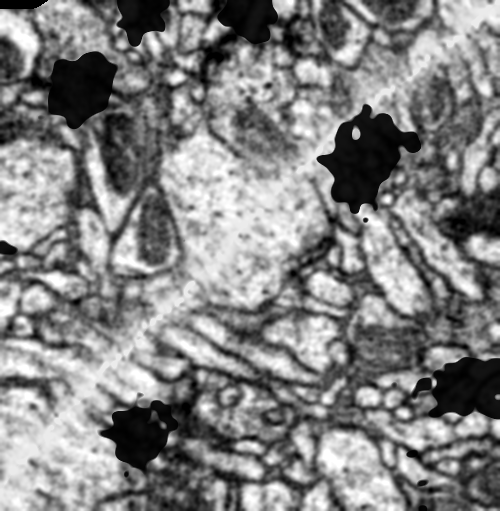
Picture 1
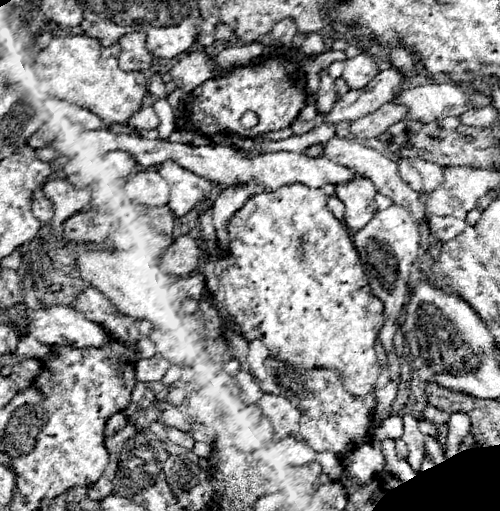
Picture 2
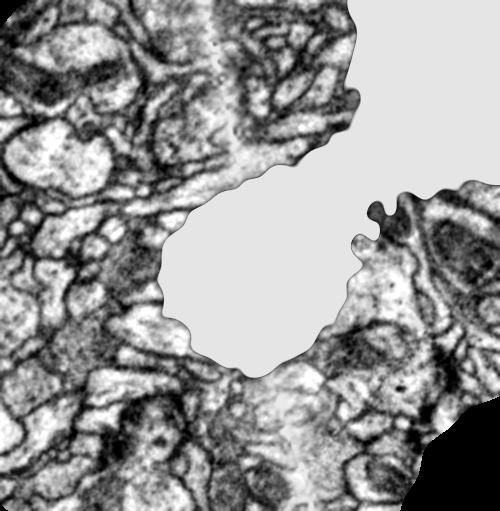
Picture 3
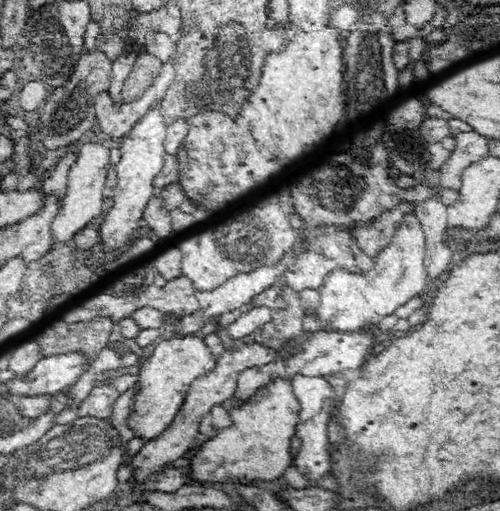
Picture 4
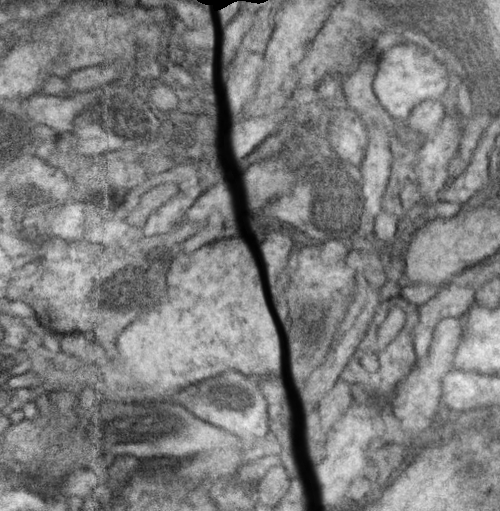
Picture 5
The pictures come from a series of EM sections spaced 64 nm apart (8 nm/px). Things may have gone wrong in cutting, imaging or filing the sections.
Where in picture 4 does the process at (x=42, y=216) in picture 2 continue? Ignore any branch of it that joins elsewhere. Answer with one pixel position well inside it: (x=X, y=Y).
(x=28, y=353)

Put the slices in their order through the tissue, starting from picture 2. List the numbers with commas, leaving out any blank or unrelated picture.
2, 3, 1, 5, 4

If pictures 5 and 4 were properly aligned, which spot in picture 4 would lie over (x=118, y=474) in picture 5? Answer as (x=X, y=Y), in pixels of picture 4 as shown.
(x=412, y=48)

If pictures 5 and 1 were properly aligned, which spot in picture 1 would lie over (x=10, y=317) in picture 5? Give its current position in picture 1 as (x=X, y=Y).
(x=212, y=19)

